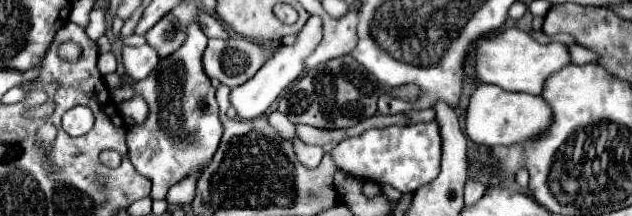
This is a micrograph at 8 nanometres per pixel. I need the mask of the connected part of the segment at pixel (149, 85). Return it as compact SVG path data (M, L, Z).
M199 21L187 27L187 41L167 59L161 59L159 69L151 77L137 81L133 85L123 83L111 91L113 97L131 99L137 93L149 103L149 117L143 125L129 129L127 147L129 159L139 175L153 181L151 199L165 199L169 187L187 177L193 169L205 167L223 135L223 125L219 121L219 105L215 99L215 87L203 73L201 57L207 47L207 37L201 31Z

